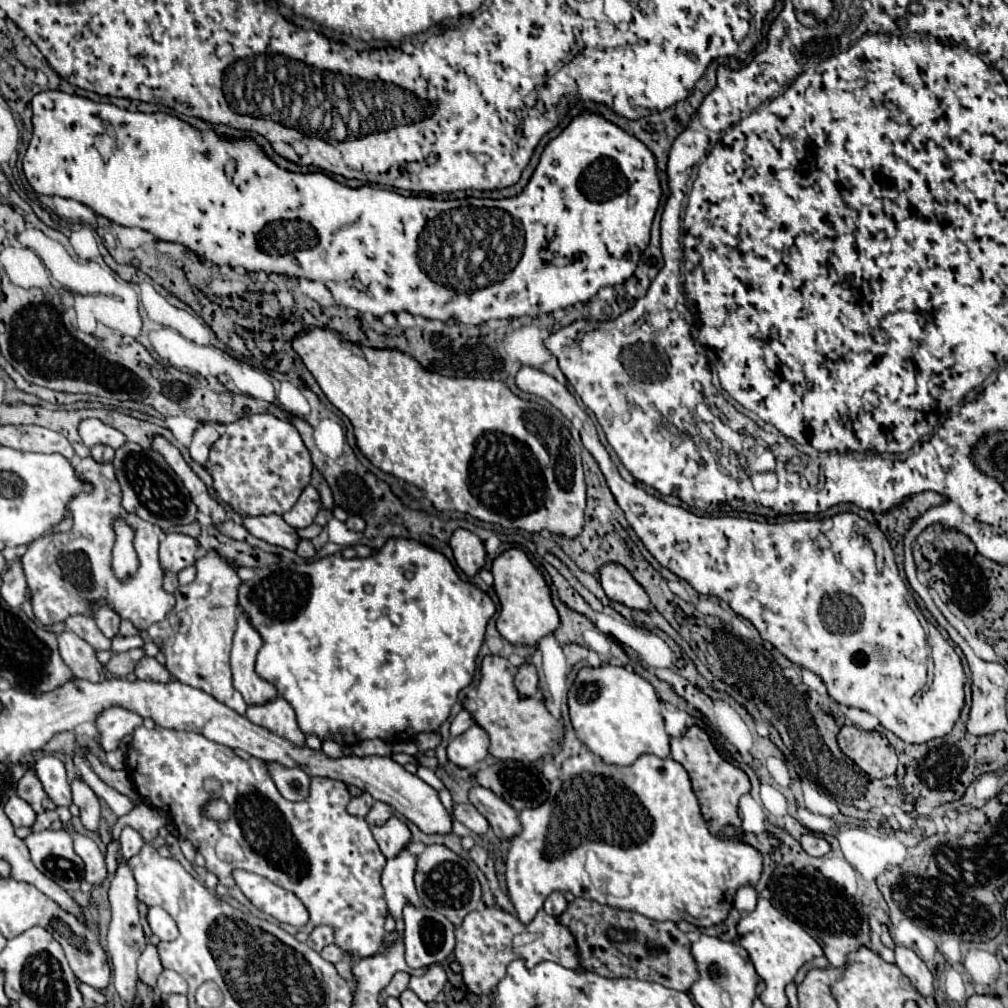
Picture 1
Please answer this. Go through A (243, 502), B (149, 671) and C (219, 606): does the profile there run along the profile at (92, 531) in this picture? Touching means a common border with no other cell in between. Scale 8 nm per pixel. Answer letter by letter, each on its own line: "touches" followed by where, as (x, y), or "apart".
A: apart
B: apart
C: touches (167, 614)

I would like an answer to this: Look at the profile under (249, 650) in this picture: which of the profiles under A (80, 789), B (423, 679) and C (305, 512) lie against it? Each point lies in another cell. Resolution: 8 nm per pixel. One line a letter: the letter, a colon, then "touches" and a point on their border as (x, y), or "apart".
A: apart
B: touches (257, 653)
C: apart

